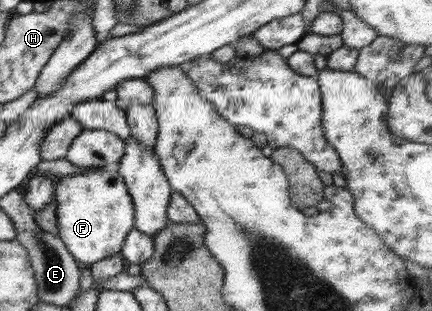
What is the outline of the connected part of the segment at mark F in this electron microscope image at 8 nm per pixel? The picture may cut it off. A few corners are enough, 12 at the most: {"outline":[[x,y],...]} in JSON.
{"outline":[[115,167],[53,186],[57,237],[78,262],[120,252],[134,207]]}

